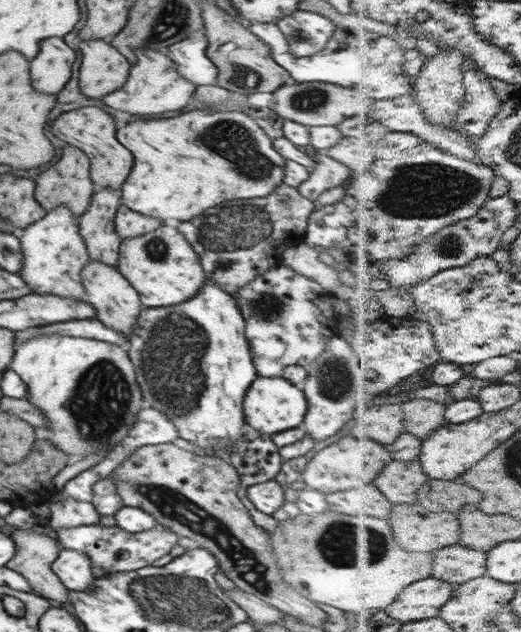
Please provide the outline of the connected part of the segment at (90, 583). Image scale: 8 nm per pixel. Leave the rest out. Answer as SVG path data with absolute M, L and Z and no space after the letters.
M62 548L57 560L51 565L51 570L69 591L86 590L88 592L94 587L92 563L84 553Z

